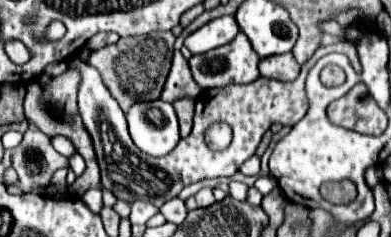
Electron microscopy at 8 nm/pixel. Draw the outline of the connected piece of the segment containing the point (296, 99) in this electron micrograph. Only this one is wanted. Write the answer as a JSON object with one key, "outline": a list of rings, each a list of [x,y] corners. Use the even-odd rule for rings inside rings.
{"outline":[[[340,41],[336,45],[320,47],[312,55],[312,59],[308,59],[308,63],[302,65],[298,79],[294,79],[290,83],[258,77],[254,83],[248,83],[248,85],[228,85],[224,89],[210,89],[210,91],[200,93],[196,97],[196,115],[194,115],[194,127],[192,127],[190,135],[180,139],[178,145],[166,157],[158,157],[158,159],[144,155],[132,143],[132,139],[128,135],[128,125],[124,119],[124,111],[118,107],[116,99],[110,95],[110,91],[102,83],[100,73],[92,65],[80,61],[78,57],[68,59],[68,67],[76,69],[80,73],[78,109],[80,109],[82,123],[94,143],[94,151],[96,151],[98,165],[102,171],[102,187],[112,191],[116,199],[122,199],[126,203],[134,203],[138,199],[148,199],[150,203],[160,207],[168,199],[178,197],[178,193],[190,183],[196,183],[202,179],[214,179],[214,177],[232,177],[240,169],[240,165],[256,153],[256,147],[258,147],[262,135],[270,129],[272,123],[282,123],[282,125],[292,127],[306,115],[308,99],[306,99],[306,91],[304,91],[304,81],[306,81],[308,69],[322,55],[332,53],[332,51],[348,55],[348,59],[356,61],[360,67],[356,45]],[[218,121],[228,123],[234,131],[232,143],[220,153],[210,151],[204,143],[206,127],[212,123],[218,123]]]}

